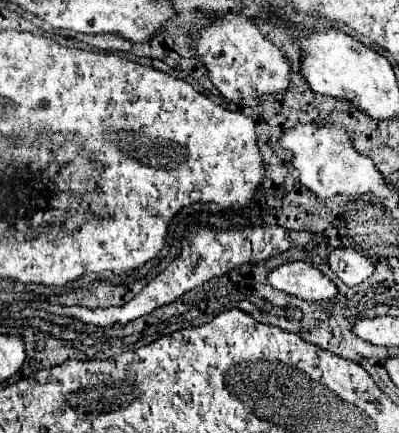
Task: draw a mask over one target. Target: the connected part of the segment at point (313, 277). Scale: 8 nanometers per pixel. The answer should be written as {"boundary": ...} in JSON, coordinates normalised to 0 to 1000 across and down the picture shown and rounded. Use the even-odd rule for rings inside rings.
{"boundary":[[[717,605],[687,619],[667,642],[682,665],[747,684],[767,697],[827,693],[847,674],[822,637],[767,605]]]}

